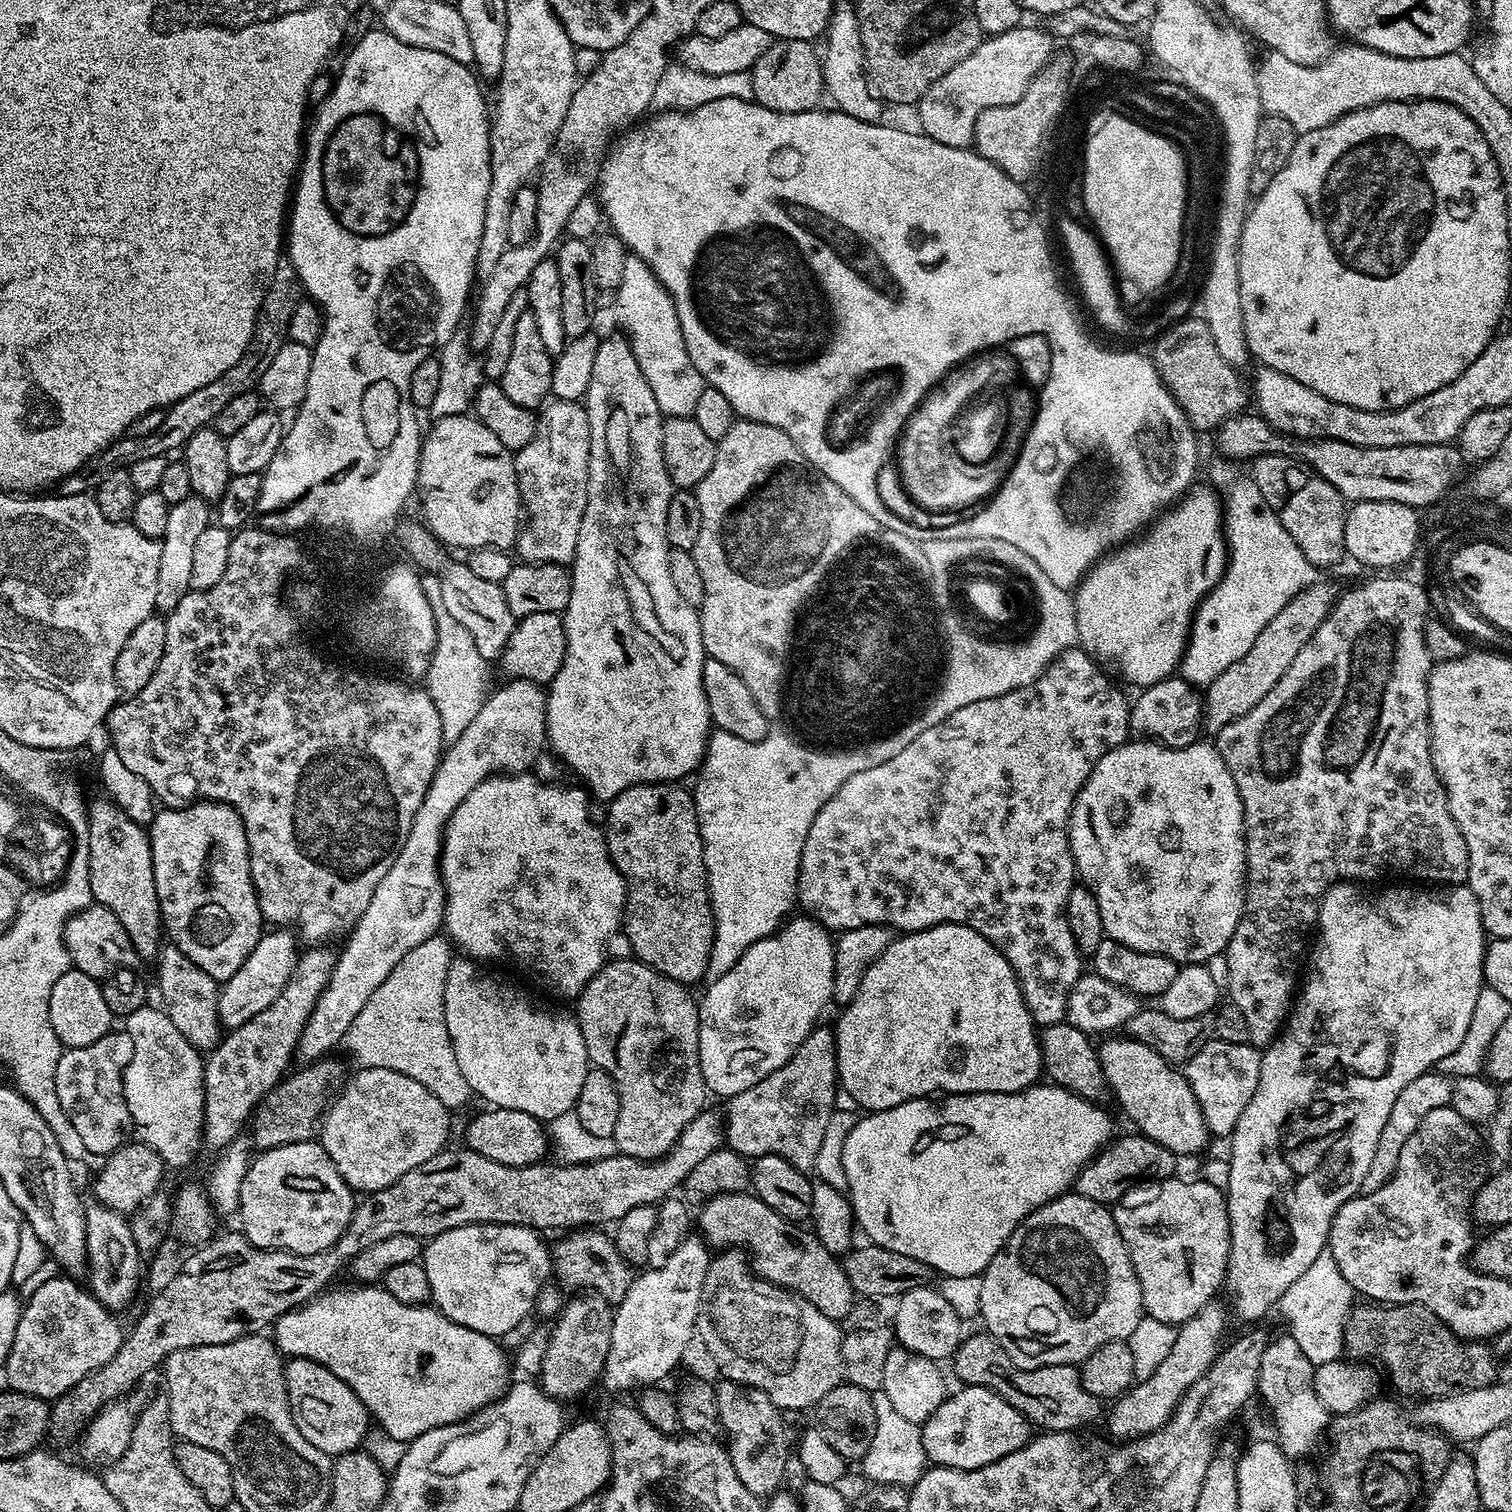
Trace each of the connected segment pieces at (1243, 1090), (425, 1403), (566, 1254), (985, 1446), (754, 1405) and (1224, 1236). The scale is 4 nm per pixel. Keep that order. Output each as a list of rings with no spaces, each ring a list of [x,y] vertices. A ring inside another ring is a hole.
[[[1213,1038],[1183,1065],[1184,1077],[1198,1098],[1206,1126],[1213,1137],[1231,1137],[1236,1129],[1238,1118],[1242,1118],[1242,1110],[1246,1110],[1246,1102],[1250,1102],[1250,1098],[1254,1098],[1254,1090],[1258,1090],[1261,1055],[1261,1049],[1253,1048],[1249,1043],[1235,1044]]]
[[[333,1287],[331,1290],[325,1290],[321,1292],[316,1299],[309,1300],[308,1303],[302,1304],[300,1307],[292,1309],[291,1312],[279,1316],[274,1325],[274,1331],[276,1331],[274,1343],[285,1357],[313,1360],[322,1366],[326,1366],[326,1370],[330,1370],[330,1374],[338,1374],[338,1378],[342,1378],[342,1382],[346,1382],[346,1386],[350,1386],[350,1390],[354,1390],[354,1394],[358,1394],[358,1398],[361,1402],[368,1407],[369,1417],[375,1421],[378,1428],[391,1438],[411,1442],[417,1440],[422,1434],[426,1434],[426,1430],[434,1430],[442,1426],[456,1424],[459,1420],[467,1420],[468,1417],[473,1416],[475,1412],[479,1412],[481,1408],[485,1408],[487,1404],[491,1404],[493,1400],[500,1399],[500,1397],[508,1391],[510,1387],[510,1379],[508,1380],[510,1356],[509,1353],[507,1356],[507,1354],[496,1345],[499,1343],[497,1343],[493,1337],[487,1336],[486,1334],[478,1334],[478,1330],[470,1330],[466,1326],[455,1324],[450,1318],[443,1316],[439,1308],[435,1306],[398,1302],[398,1298],[394,1298],[390,1293],[384,1291],[383,1287],[352,1287],[356,1288]]]
[[[576,1230],[565,1240],[551,1245],[552,1276],[561,1289],[572,1294],[595,1294],[615,1306],[626,1298],[634,1279],[633,1269],[618,1254],[618,1246],[611,1235],[604,1230]]]
[[[973,1384],[960,1386],[957,1389],[956,1393],[953,1391],[934,1410],[933,1416],[925,1421],[920,1429],[925,1457],[933,1465],[958,1470],[974,1470],[982,1466],[990,1466],[990,1462],[998,1462],[998,1458],[1006,1458],[1006,1454],[1014,1454],[1014,1450],[1028,1444],[1030,1439],[1028,1419],[1018,1410],[1014,1410],[1014,1406],[1006,1402],[1006,1398],[1002,1398],[994,1390]]]
[[[721,1379],[719,1383],[715,1385],[719,1420],[721,1429],[725,1433],[728,1432],[731,1437],[730,1442],[728,1441],[728,1449],[735,1473],[738,1474],[742,1484],[751,1493],[761,1498],[771,1497],[785,1483],[784,1469],[786,1469],[786,1460],[792,1455],[791,1448],[788,1448],[786,1426],[781,1418],[783,1415],[779,1408],[776,1407],[776,1404],[770,1402],[769,1396],[764,1391],[734,1383],[732,1380]]]
[[[1203,1178],[1180,1179],[1159,1181],[1157,1188],[1160,1189],[1149,1200],[1144,1200],[1133,1208],[1117,1207],[1114,1212],[1118,1234],[1122,1234],[1130,1262],[1138,1274],[1145,1313],[1173,1326],[1184,1324],[1194,1318],[1194,1314],[1198,1314],[1202,1306],[1213,1303],[1215,1296],[1212,1295],[1219,1288],[1221,1291],[1225,1283],[1230,1254],[1230,1218],[1225,1193]]]

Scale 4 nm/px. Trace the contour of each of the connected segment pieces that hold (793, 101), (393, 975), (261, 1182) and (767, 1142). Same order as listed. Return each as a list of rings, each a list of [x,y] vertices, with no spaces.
[[[777,39],[758,58],[752,67],[753,92],[751,99],[757,104],[779,112],[811,112],[825,95],[824,69],[821,57],[812,49],[813,45],[806,40]]]
[[[437,934],[416,946],[394,966],[361,1013],[351,1023],[344,1039],[351,1058],[361,1068],[388,1069],[421,1082],[449,1108],[464,1105],[472,1096],[454,1055],[445,1020],[446,980],[454,959],[447,937]]]
[[[307,1140],[265,1148],[253,1155],[246,1178],[242,1178],[239,1227],[244,1237],[259,1248],[318,1254],[338,1242],[350,1222],[353,1207],[354,1193],[330,1162],[330,1154],[319,1142]]]
[[[817,1026],[804,1039],[802,1046],[774,1074],[766,1074],[762,1082],[754,1082],[750,1090],[727,1097],[728,1109],[723,1109],[724,1135],[727,1147],[733,1148],[740,1156],[755,1158],[757,1156],[777,1156],[786,1158],[798,1170],[811,1173],[818,1162],[818,1150],[822,1147],[822,1137],[833,1112],[837,1111],[836,1092],[838,1077],[836,1075],[836,1034],[831,1027]]]

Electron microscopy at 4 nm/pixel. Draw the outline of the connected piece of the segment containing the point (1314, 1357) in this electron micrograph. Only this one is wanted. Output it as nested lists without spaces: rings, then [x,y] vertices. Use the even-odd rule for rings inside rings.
[[[1328,1249],[1314,1258],[1314,1263],[1286,1290],[1278,1305],[1288,1328],[1287,1333],[1298,1344],[1313,1367],[1339,1359],[1343,1355],[1346,1300],[1355,1299],[1356,1293],[1344,1278]]]

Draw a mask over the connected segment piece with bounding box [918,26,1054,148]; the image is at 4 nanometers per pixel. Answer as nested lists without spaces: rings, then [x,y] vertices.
[[[1021,26],[1006,30],[1006,34],[981,39],[970,58],[962,58],[954,70],[946,70],[946,74],[942,74],[942,78],[938,78],[938,82],[926,90],[918,105],[919,131],[934,142],[942,142],[942,146],[969,147],[973,143],[978,114],[990,107],[1017,103],[1022,94],[1026,93],[1031,80],[1052,60],[1052,45],[1052,36],[1040,26]]]

